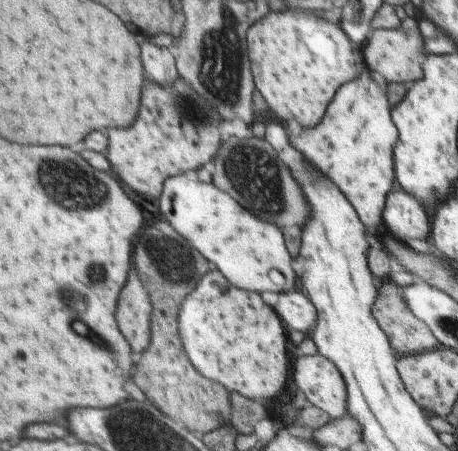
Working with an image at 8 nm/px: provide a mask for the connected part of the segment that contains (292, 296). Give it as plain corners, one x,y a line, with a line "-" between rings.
301,290
281,292
281,296
277,296
277,302
273,308
277,308
277,312
281,312
281,320
285,320
285,324
289,324
289,330
307,334
315,326
317,312

